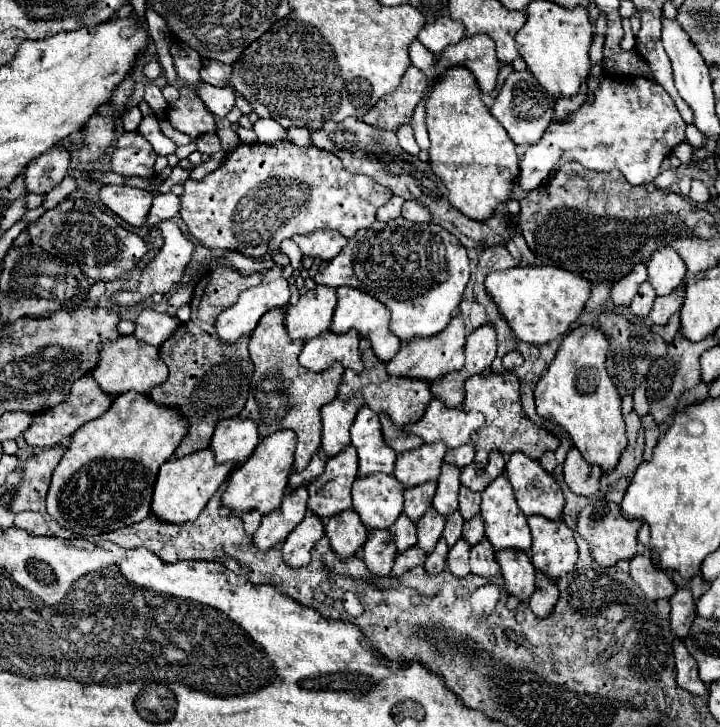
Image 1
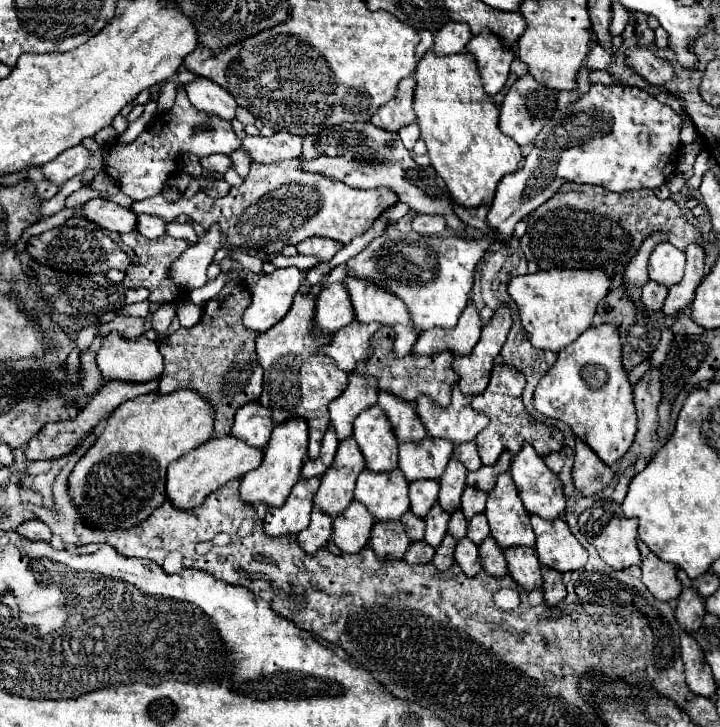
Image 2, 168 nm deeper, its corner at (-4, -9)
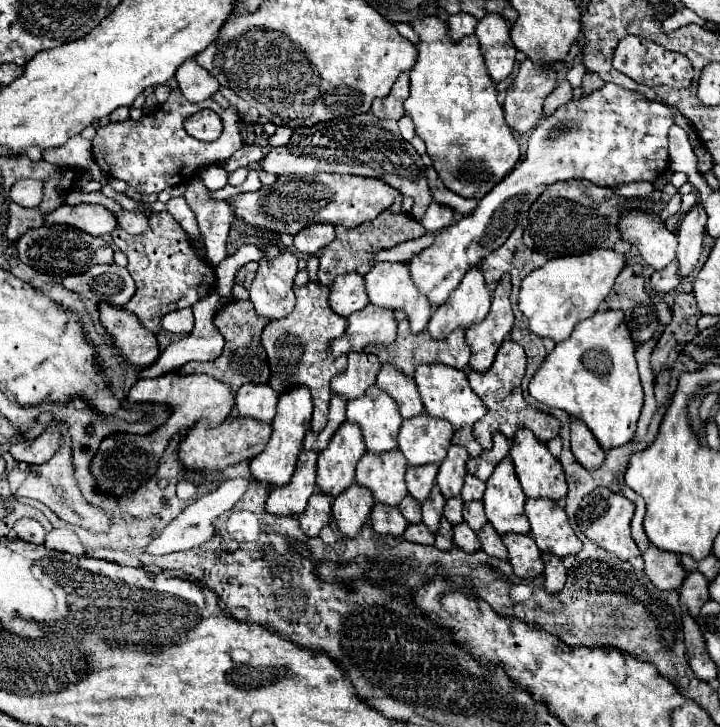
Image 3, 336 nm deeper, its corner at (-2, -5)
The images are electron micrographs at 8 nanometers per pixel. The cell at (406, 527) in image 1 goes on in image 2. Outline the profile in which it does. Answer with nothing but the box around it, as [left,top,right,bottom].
[402,511,424,539]

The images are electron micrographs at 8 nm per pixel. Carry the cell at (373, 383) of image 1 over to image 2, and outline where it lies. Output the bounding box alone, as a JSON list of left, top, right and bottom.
[358,327,458,405]

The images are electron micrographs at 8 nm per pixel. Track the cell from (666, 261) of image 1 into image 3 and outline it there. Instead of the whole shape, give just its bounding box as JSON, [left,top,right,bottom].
[618,213,678,271]

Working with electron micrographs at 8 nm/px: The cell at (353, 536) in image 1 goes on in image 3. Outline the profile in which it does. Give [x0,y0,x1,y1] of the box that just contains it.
[332,485,372,537]

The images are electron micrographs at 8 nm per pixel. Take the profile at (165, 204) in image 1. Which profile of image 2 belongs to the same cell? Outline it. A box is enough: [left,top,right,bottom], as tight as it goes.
[136,215,166,239]

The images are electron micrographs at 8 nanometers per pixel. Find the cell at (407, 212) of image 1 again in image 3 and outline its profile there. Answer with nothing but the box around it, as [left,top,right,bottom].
[420,203,454,233]

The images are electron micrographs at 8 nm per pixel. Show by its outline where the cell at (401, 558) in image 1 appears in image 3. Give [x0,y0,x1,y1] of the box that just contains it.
[402,525,434,545]

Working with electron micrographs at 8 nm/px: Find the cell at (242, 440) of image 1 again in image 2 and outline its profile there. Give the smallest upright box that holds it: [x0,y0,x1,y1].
[232,401,272,449]

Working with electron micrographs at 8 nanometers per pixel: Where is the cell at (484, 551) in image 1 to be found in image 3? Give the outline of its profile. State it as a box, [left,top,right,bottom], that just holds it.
[478,523,508,559]

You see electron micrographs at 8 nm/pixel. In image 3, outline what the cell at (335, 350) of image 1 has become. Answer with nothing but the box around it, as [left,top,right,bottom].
[332,305,396,359]

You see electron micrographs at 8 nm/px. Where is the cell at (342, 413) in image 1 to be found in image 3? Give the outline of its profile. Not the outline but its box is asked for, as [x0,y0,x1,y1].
[330,353,380,401]

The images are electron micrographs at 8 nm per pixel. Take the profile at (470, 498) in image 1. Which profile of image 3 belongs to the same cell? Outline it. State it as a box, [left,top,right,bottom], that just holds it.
[460,475,484,503]

